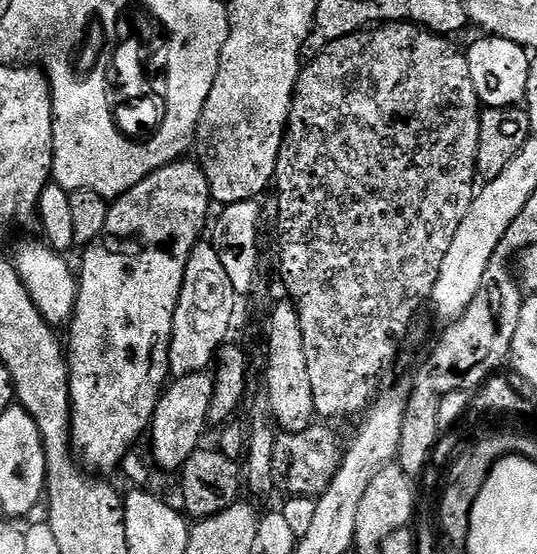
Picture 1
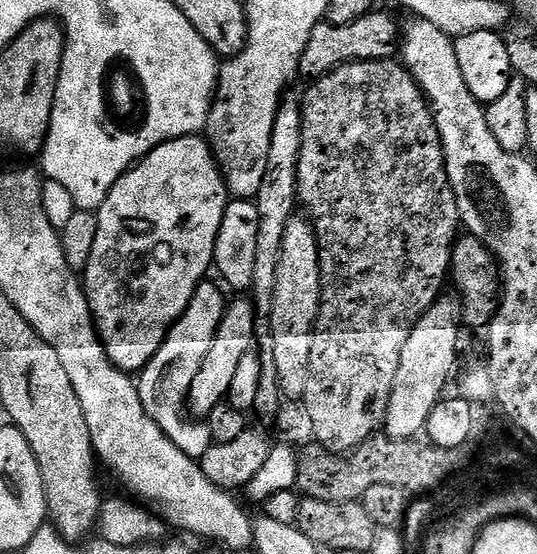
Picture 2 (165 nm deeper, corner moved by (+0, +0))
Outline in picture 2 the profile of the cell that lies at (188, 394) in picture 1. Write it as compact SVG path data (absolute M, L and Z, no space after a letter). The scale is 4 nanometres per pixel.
M236 298L236 300L227 305L224 310L224 317L216 331L214 342L210 342L210 351L206 354L202 366L198 369L198 374L194 377L194 383L190 385L188 391L188 411L193 417L207 418L210 410L214 410L214 406L225 403L228 391L230 390L230 382L234 379L234 370L247 352L253 351L254 345L257 343L256 310L248 298Z

